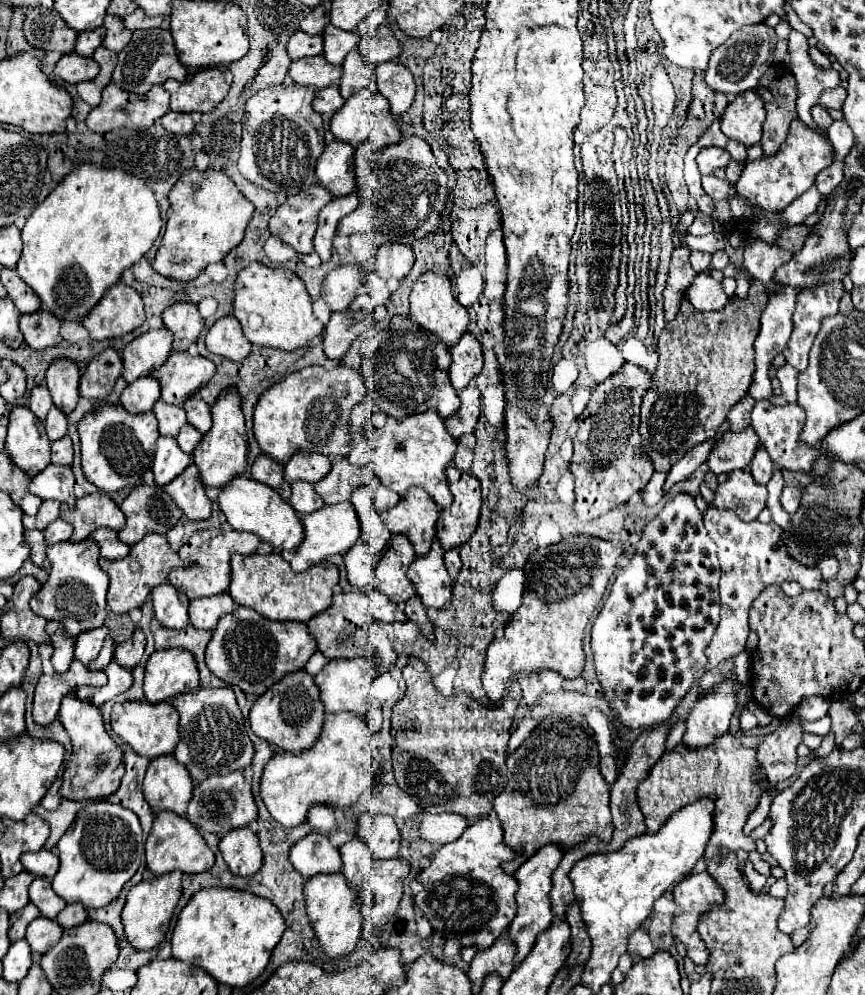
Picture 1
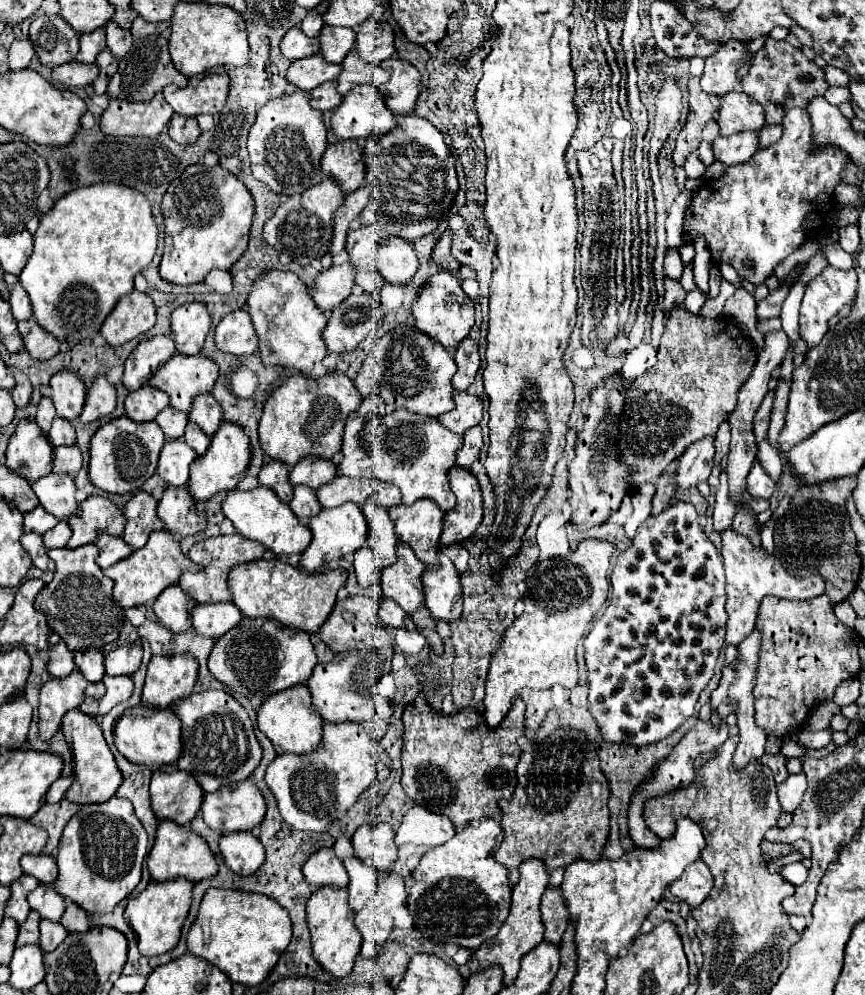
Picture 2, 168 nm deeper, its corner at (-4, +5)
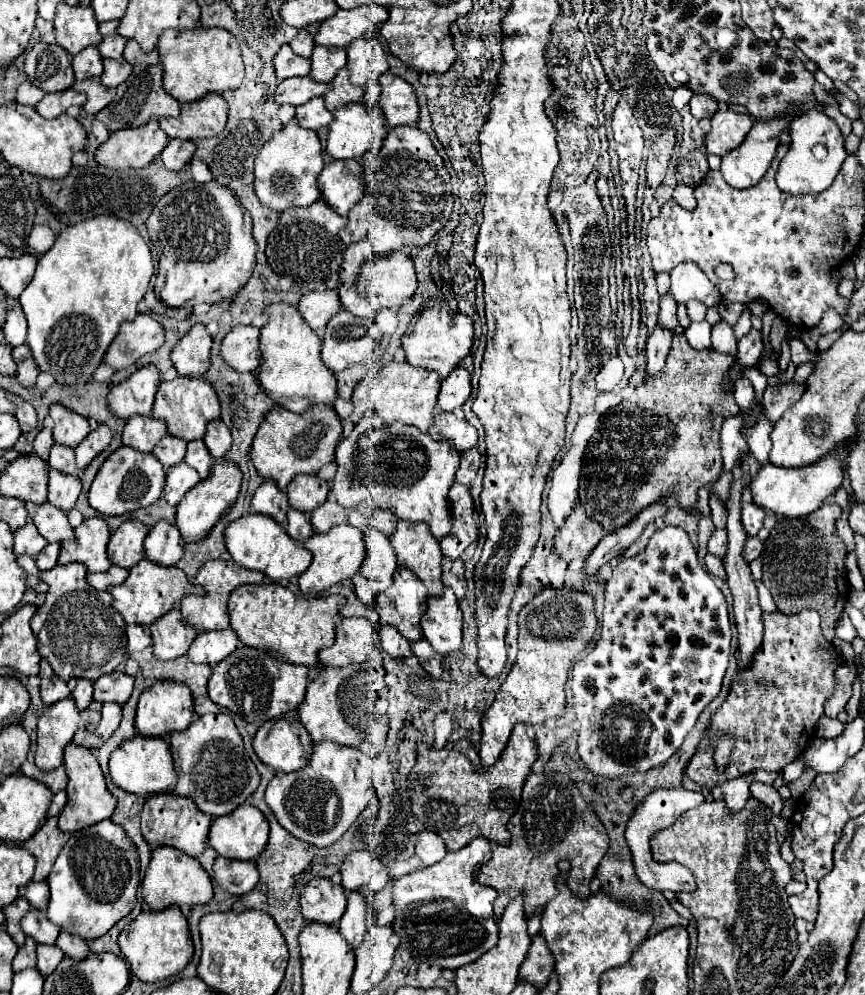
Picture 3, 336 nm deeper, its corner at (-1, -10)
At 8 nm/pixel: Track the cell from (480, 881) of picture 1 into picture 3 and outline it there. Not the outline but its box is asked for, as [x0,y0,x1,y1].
[392,838,498,970]

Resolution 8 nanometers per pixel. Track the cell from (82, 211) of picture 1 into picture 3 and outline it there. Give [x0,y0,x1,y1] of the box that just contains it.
[20,216,152,384]

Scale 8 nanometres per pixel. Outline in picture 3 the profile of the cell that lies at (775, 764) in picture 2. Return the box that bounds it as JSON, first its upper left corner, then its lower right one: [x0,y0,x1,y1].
[750,782,784,816]

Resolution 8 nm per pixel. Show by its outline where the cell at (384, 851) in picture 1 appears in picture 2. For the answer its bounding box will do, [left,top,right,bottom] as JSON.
[353,823,397,871]

